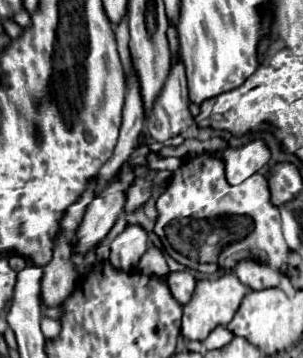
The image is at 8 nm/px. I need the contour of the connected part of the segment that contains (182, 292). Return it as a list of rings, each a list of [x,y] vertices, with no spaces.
[[[183,270],[178,272],[170,272],[167,275],[167,287],[171,291],[171,295],[181,303],[189,303],[193,291],[195,291],[195,279],[189,270]]]

